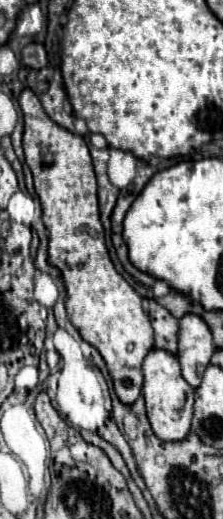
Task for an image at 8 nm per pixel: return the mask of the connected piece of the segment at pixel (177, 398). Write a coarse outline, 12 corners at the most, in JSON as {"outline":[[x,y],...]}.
{"outline":[[175,354],[143,362],[147,418],[161,440],[191,430],[195,390]]}

